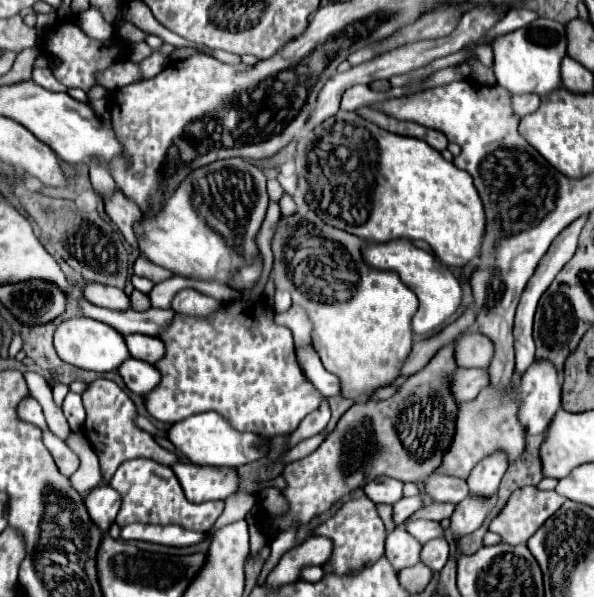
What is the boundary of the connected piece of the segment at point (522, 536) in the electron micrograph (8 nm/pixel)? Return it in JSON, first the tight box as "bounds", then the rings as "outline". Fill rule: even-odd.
{"bounds":[488,487,566,543],"outline":[[[536,487],[516,489],[506,501],[506,507],[490,521],[488,529],[498,533],[502,543],[526,543],[564,501],[566,499],[556,491],[540,491]]]}

